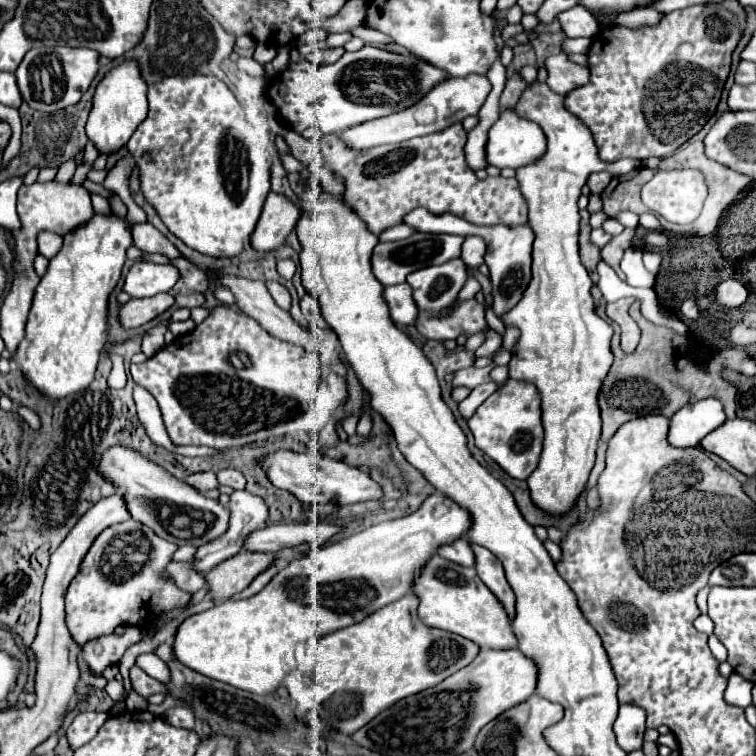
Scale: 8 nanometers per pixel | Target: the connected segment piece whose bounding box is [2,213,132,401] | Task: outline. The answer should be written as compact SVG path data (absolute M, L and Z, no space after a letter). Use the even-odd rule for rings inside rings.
M96 213L88 223L74 229L74 233L64 235L64 245L60 253L50 261L46 275L40 279L34 291L34 301L28 313L24 339L20 341L14 353L8 353L8 349L4 349L2 353L2 357L16 365L22 371L24 379L42 395L60 401L72 393L86 389L94 381L94 371L100 353L108 343L108 297L120 279L120 271L126 261L126 249L130 245L130 223L116 215L104 217Z

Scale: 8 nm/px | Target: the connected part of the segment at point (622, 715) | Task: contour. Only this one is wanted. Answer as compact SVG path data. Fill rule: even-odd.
M630 703L620 705L620 713L618 713L618 719L614 723L614 733L616 733L618 745L626 753L642 749L642 743L644 743L642 735L646 731L644 723L646 723L644 709L630 705Z

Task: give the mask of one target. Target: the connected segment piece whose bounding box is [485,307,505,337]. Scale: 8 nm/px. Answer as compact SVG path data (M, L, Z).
M485 307L485 319L487 325L503 337L505 327L490 307Z

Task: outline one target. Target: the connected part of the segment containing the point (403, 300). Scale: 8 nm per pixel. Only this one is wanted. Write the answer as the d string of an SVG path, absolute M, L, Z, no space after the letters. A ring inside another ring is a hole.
M408 283L392 285L384 289L384 299L390 307L390 317L398 325L414 325L418 317L416 301L412 297L412 289Z

